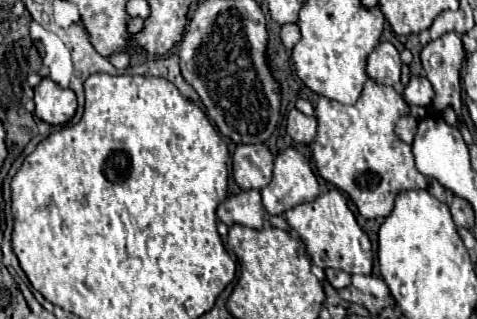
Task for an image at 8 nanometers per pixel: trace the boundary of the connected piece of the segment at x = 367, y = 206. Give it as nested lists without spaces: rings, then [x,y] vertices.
[[[367,80],[359,100],[351,106],[339,104],[329,98],[319,98],[315,118],[319,122],[317,138],[311,144],[313,162],[317,174],[349,194],[363,218],[387,218],[393,210],[393,200],[403,190],[431,190],[429,194],[445,202],[445,188],[435,180],[427,178],[415,168],[411,146],[397,138],[393,132],[395,122],[409,114],[409,104],[403,100],[393,86],[379,86]]]

